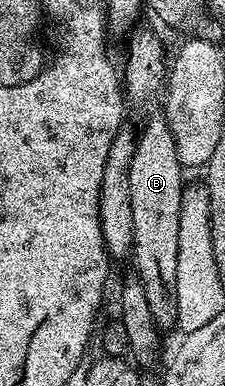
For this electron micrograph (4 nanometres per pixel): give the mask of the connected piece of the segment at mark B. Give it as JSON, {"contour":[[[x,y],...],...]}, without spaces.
{"contour":[[[155,111],[151,113],[143,121],[143,130],[138,130],[135,139],[135,150],[133,151],[133,163],[129,163],[129,199],[133,199],[133,239],[131,240],[130,260],[135,260],[133,270],[140,277],[141,283],[144,285],[145,296],[149,301],[149,310],[152,317],[159,327],[165,325],[175,325],[179,315],[179,296],[177,295],[177,255],[179,254],[179,236],[181,235],[181,203],[183,202],[183,190],[185,188],[185,180],[183,181],[183,173],[185,166],[177,159],[177,143],[173,143],[173,135],[167,126],[167,118],[162,112]]]}

